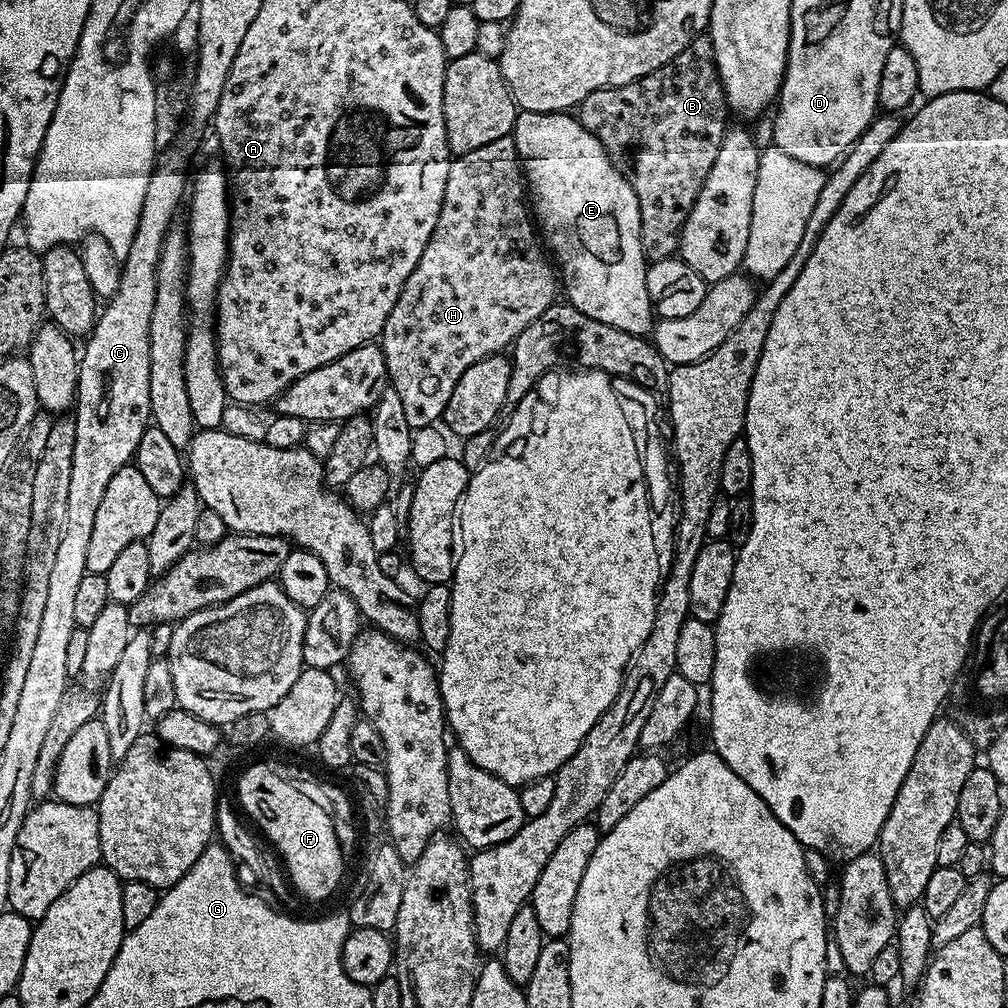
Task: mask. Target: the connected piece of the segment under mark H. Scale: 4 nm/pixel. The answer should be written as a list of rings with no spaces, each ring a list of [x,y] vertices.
[[[511,136],[498,138],[498,142],[486,142],[486,146],[470,150],[470,154],[455,157],[450,166],[450,178],[446,178],[446,194],[442,198],[442,210],[438,214],[438,226],[434,226],[432,241],[426,246],[426,250],[422,250],[422,258],[418,258],[418,266],[412,271],[410,278],[406,278],[398,302],[394,302],[394,310],[390,310],[386,318],[382,333],[384,361],[388,367],[390,387],[402,398],[403,413],[406,414],[409,426],[415,430],[435,425],[443,417],[446,402],[450,402],[451,394],[454,393],[462,374],[480,359],[503,353],[506,349],[504,347],[515,342],[522,334],[522,330],[526,330],[526,326],[534,322],[534,318],[538,318],[549,306],[557,303],[556,288],[558,292],[558,272],[553,261],[546,255],[546,248],[538,235],[533,213],[526,203],[526,181],[520,157],[516,154],[516,144]]]

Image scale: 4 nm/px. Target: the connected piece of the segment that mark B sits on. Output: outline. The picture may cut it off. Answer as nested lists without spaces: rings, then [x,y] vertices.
[[[704,34],[695,36],[688,43],[688,48],[682,50],[670,62],[666,62],[666,66],[662,66],[658,70],[654,70],[626,86],[594,90],[578,105],[580,124],[586,126],[586,130],[590,130],[590,134],[594,134],[598,138],[598,142],[602,142],[602,146],[608,152],[608,156],[616,163],[620,173],[628,179],[634,194],[638,198],[640,221],[642,222],[642,246],[644,247],[644,254],[648,257],[649,261],[666,260],[677,255],[680,247],[680,228],[686,222],[686,218],[702,190],[702,182],[706,182],[706,174],[710,174],[710,166],[714,166],[714,158],[718,158],[718,150],[722,146],[726,125],[729,123],[729,121],[727,122],[728,116],[730,117],[730,109],[724,100],[724,87],[720,81],[720,75],[716,73],[716,59],[714,58],[712,42]]]

